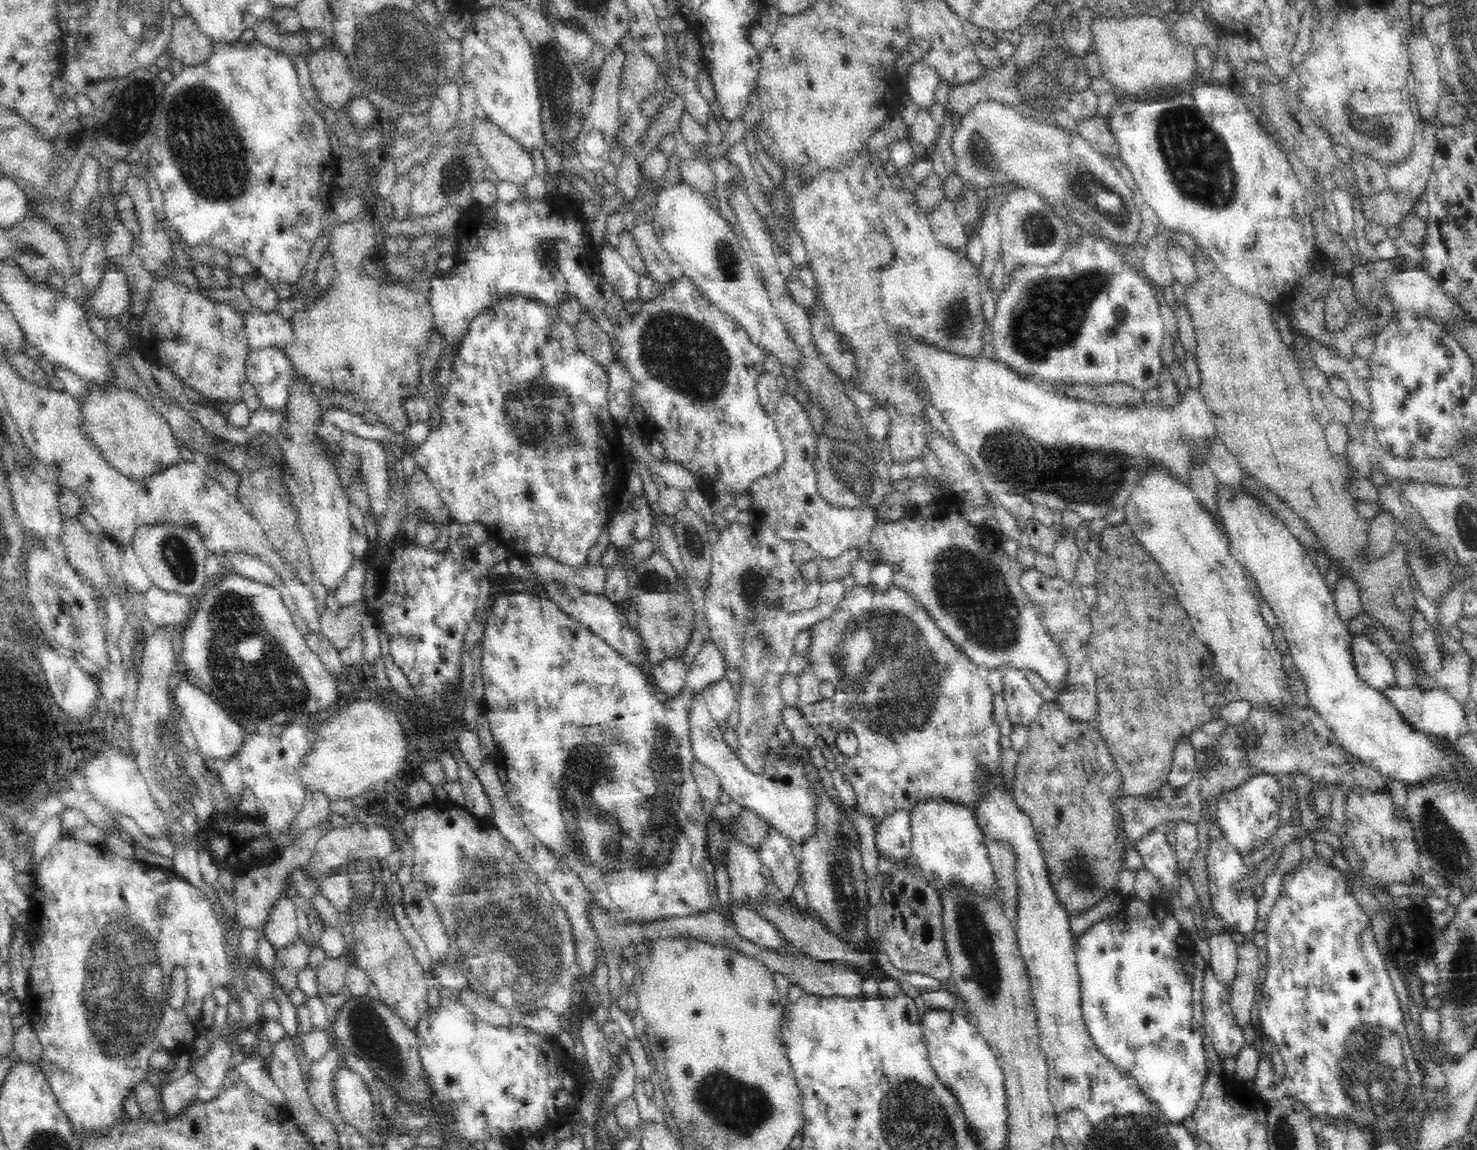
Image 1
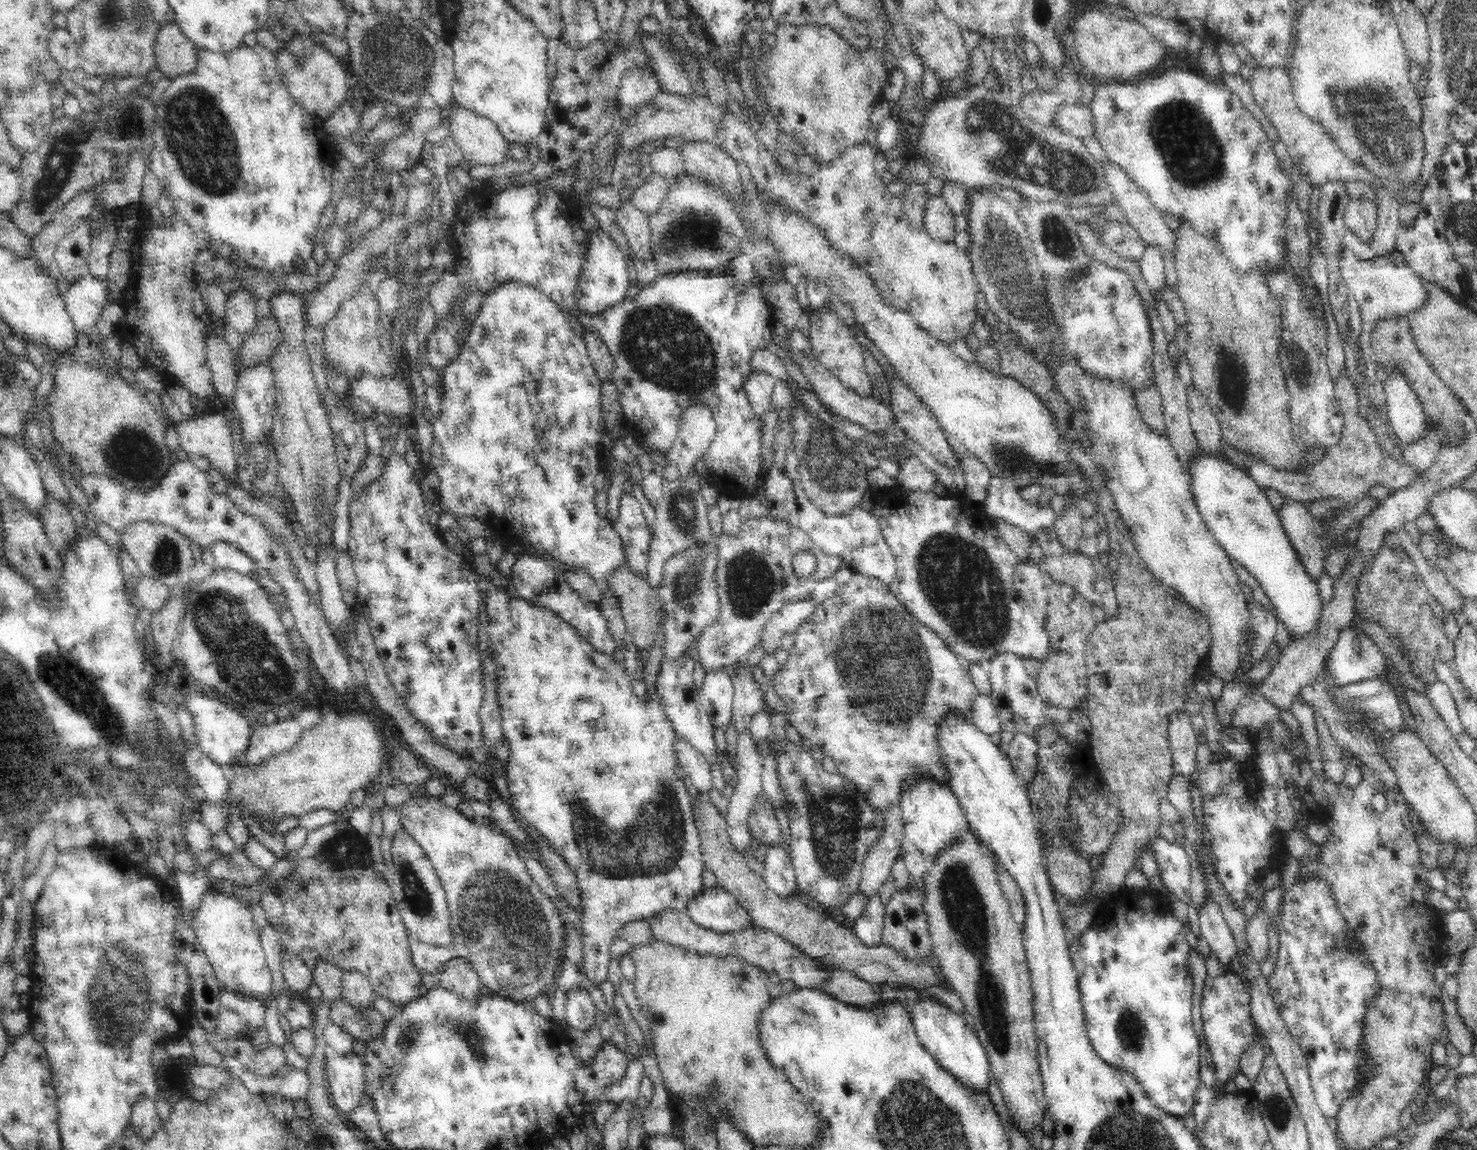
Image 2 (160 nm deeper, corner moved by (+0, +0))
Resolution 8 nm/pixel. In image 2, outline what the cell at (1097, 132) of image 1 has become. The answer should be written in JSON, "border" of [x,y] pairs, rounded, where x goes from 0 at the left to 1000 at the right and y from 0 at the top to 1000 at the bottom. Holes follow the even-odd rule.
{"border":[[[720,89],[718,97],[715,99],[715,108],[713,110],[732,121],[742,119],[741,98],[737,91],[724,92]]]}

